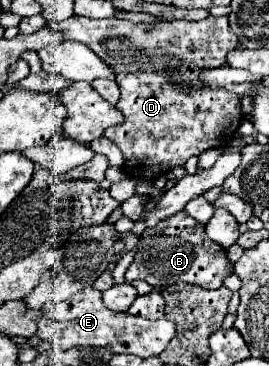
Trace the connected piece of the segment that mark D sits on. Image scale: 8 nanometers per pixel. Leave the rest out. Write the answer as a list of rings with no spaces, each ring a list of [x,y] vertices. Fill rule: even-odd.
[[[71,16],[69,20],[49,26],[63,32],[69,40],[83,42],[113,68],[121,90],[117,110],[123,112],[125,122],[107,128],[105,136],[123,152],[123,172],[127,176],[153,180],[185,164],[191,156],[199,156],[211,148],[223,148],[223,144],[237,136],[237,128],[243,122],[241,96],[199,84],[199,68],[223,64],[227,52],[237,46],[237,36],[231,32],[227,16],[209,16],[201,22],[155,20],[153,24]],[[163,66],[181,68],[163,72]]]

